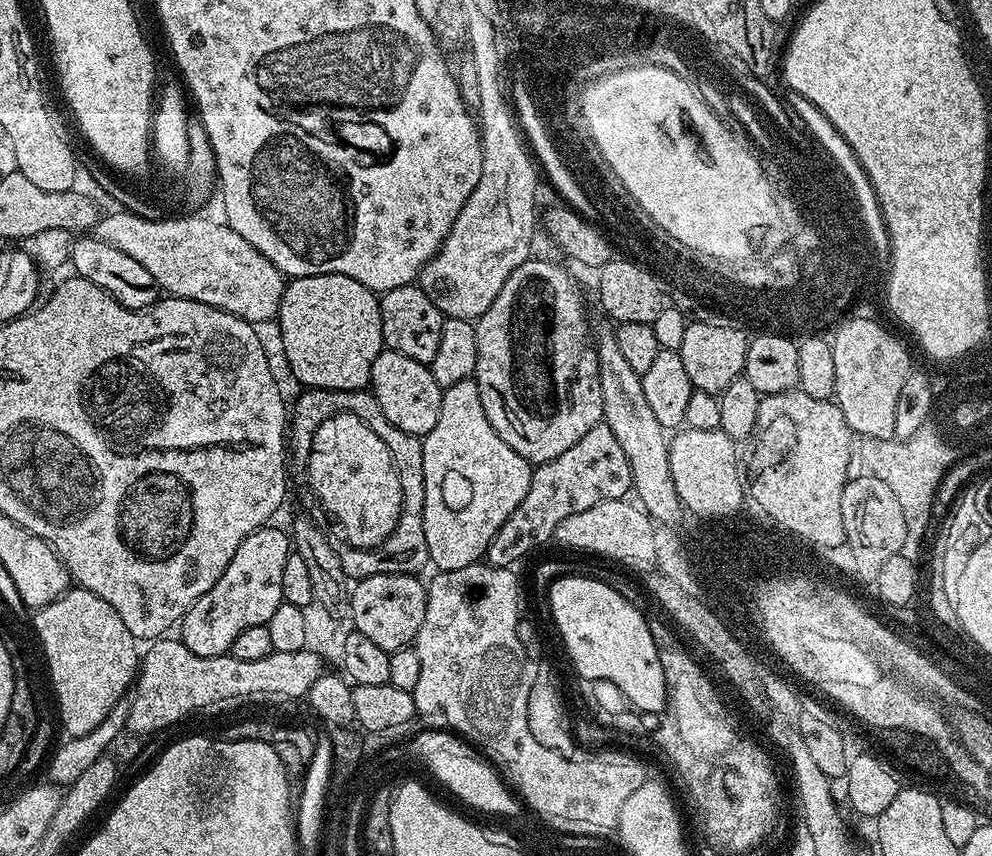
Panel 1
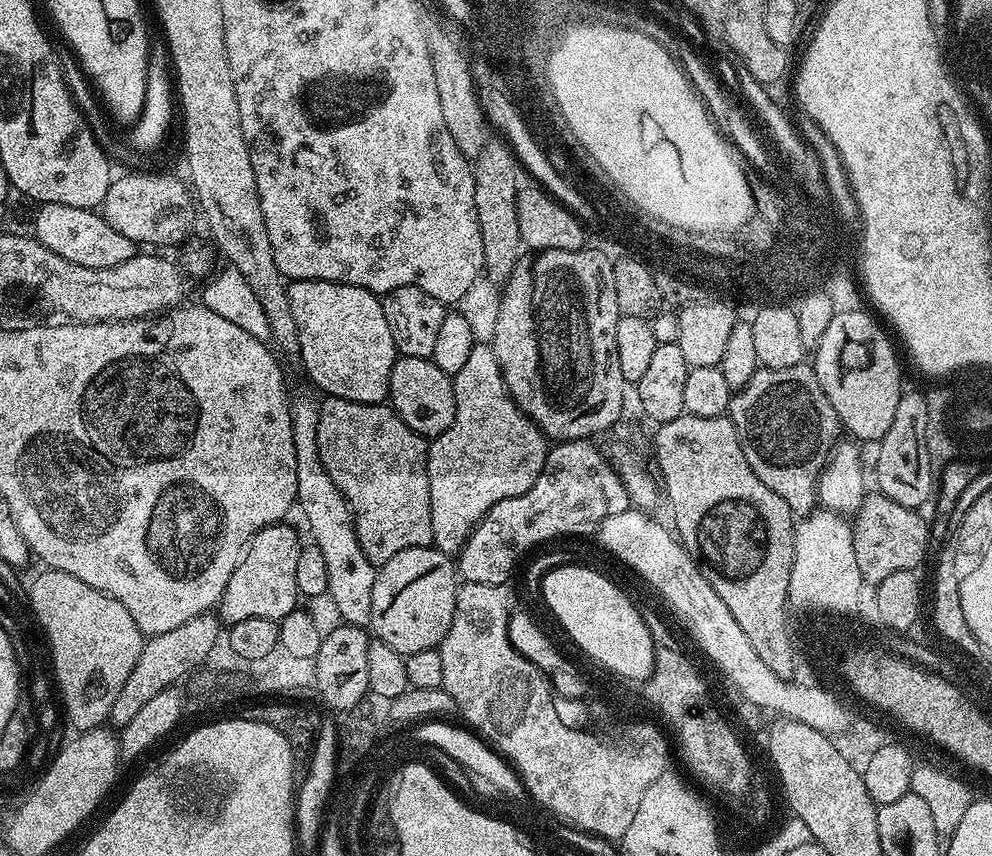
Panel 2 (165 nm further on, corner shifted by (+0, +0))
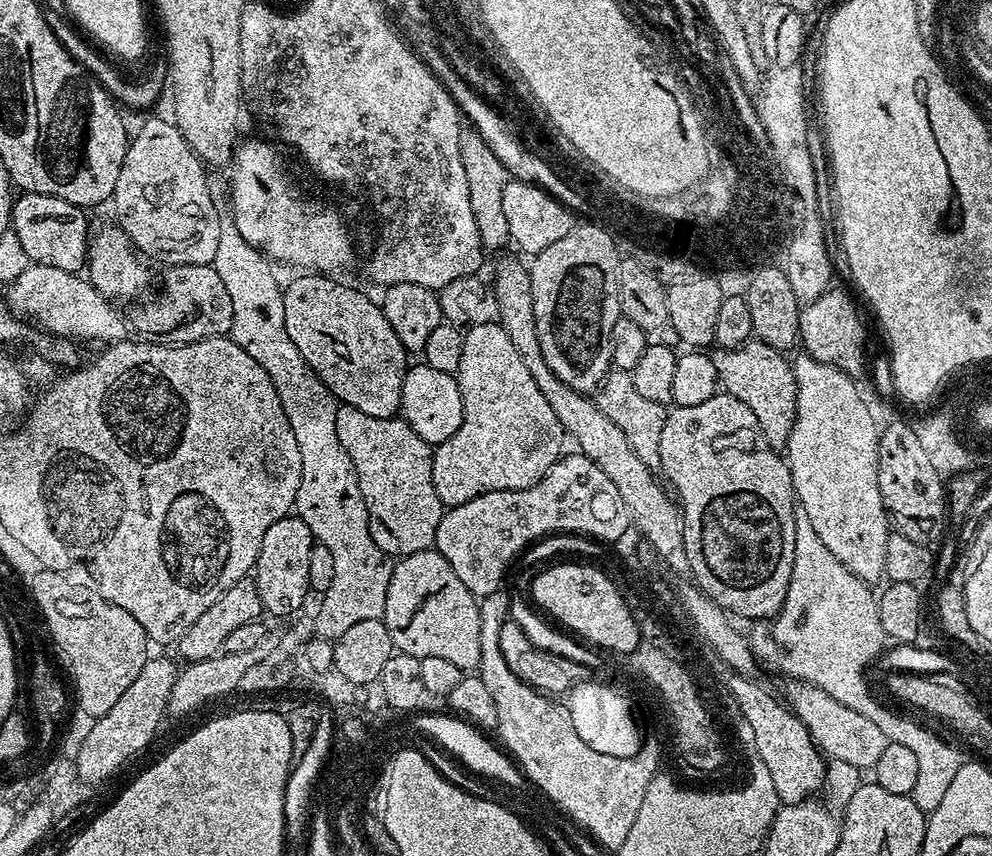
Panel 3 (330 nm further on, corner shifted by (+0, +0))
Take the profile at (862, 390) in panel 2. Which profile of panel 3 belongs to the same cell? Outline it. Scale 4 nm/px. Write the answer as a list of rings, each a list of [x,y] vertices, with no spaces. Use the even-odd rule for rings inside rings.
[[[839,286],[829,288],[826,294],[822,294],[822,298],[801,307],[799,343],[803,351],[818,362],[836,367],[853,378],[859,377],[864,363],[865,368],[869,363],[868,332],[860,321],[860,312],[856,309],[855,302]]]

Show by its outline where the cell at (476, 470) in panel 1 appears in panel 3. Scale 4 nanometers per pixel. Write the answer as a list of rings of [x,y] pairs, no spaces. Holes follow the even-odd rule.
[[[498,322],[473,324],[464,332],[462,362],[458,362],[458,370],[454,375],[460,387],[464,409],[462,410],[462,426],[458,426],[458,430],[454,430],[454,434],[450,438],[446,438],[446,442],[435,445],[432,453],[434,490],[438,490],[438,498],[440,501],[448,508],[453,508],[462,502],[470,502],[470,498],[478,498],[482,494],[493,492],[494,490],[510,490],[511,488],[534,486],[534,482],[542,479],[546,474],[546,470],[550,470],[550,466],[554,466],[554,462],[560,459],[562,453],[565,451],[564,440],[566,441],[566,433],[562,425],[559,424],[557,415],[551,410],[549,403],[546,402],[545,398],[542,398],[542,393],[538,390],[533,376],[526,370],[525,363],[522,362],[517,347],[510,342],[509,335],[506,334],[506,330]]]

